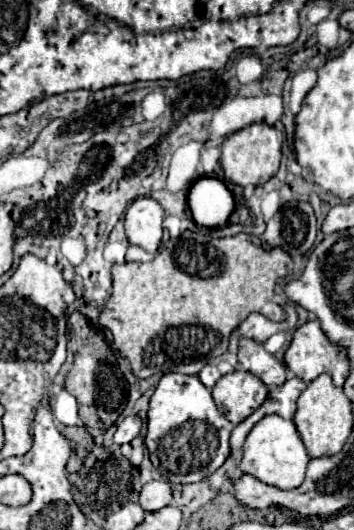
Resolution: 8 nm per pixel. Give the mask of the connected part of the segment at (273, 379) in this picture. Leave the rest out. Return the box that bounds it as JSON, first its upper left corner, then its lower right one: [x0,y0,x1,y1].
[238,338,286,388]

